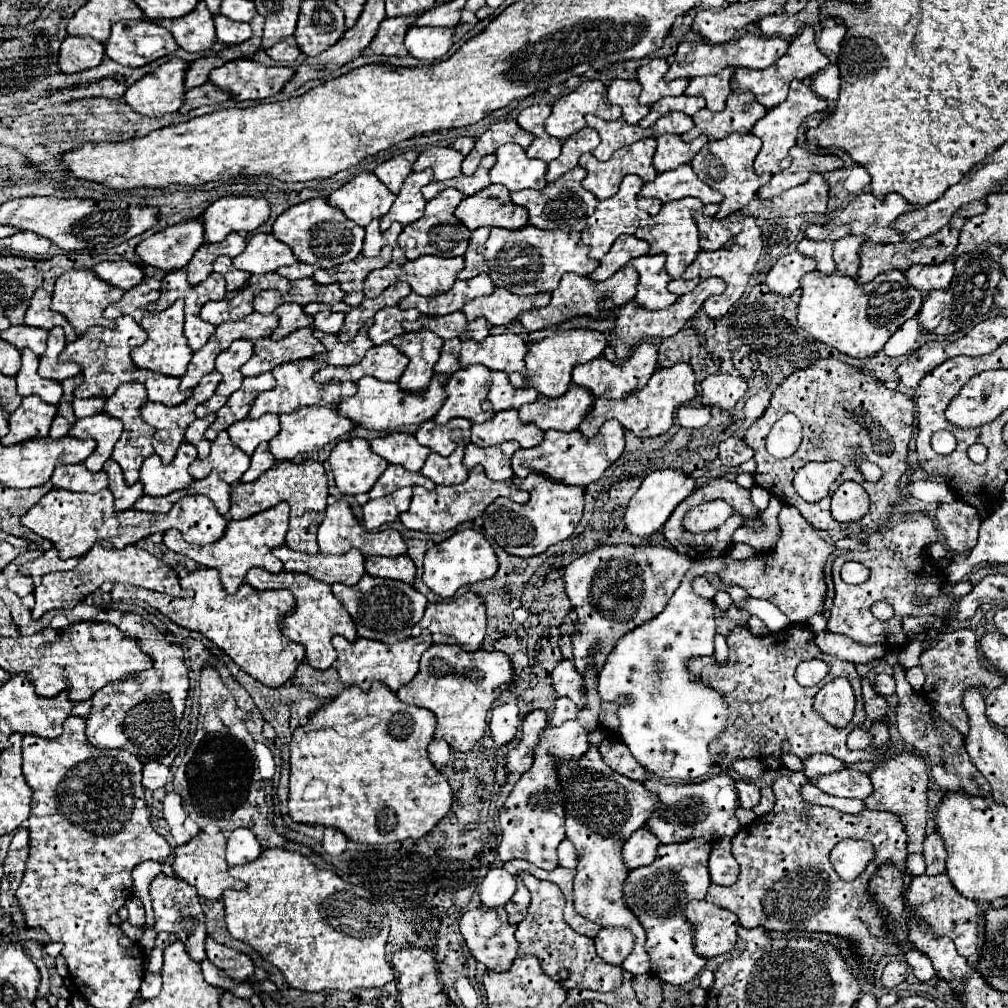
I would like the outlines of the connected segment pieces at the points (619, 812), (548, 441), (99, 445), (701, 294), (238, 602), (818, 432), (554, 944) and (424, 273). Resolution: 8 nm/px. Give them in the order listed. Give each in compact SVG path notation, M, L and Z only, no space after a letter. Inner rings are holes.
M599 729L589 733L590 749L580 759L558 759L556 775L564 793L566 811L566 837L572 841L578 853L578 867L574 877L574 909L588 921L600 927L624 927L634 935L632 953L624 959L622 967L632 975L642 975L650 971L650 959L644 949L646 933L634 917L634 913L622 903L622 881L628 875L626 865L620 859L620 849L624 839L628 839L646 819L660 807L658 797L644 789L642 783L614 773L600 757L598 747L605 736Z
M616 419L606 421L598 435L588 439L580 431L570 431L570 433L560 433L560 431L544 431L544 441L536 447L530 449L518 449L512 457L512 469L514 475L526 477L528 473L542 473L548 475L554 481L566 483L566 485L578 485L586 487L600 479L606 467L610 467L624 451L624 429Z
M98 413L86 419L78 419L72 429L68 431L70 437L92 437L96 441L94 455L90 455L84 465L88 471L96 473L102 469L102 465L110 459L112 447L118 441L118 435L122 433L122 421L116 417L110 417L106 413Z
M708 277L694 291L678 297L676 303L672 303L668 309L662 309L662 311L646 311L644 307L638 307L636 303L626 303L624 307L618 309L618 319L616 319L616 327L614 327L616 357L618 359L626 359L630 355L630 349L634 349L640 341L644 341L648 337L670 337L670 335L676 335L684 327L684 323L702 307L702 303L710 295L722 293L724 289L726 289L726 283L720 277Z
M198 569L188 573L184 581L186 589L194 589L192 599L176 599L166 593L154 593L148 589L138 589L132 585L114 585L112 599L140 599L150 603L154 609L164 613L170 621L180 627L192 629L208 637L216 643L242 671L246 671L256 681L278 687L294 677L294 671L304 661L304 647L290 641L282 635L278 621L294 607L294 595L286 589L272 589L272 591L256 591L250 585L240 585L234 595L228 595L222 585L218 571L214 569Z
M820 359L808 369L794 371L790 377L784 379L784 383L776 389L774 395L780 397L780 407L768 407L760 417L762 422L754 422L748 427L744 436L744 441L754 449L754 461L758 465L754 479L760 487L764 487L770 495L780 497L786 505L794 505L814 529L843 530L846 525L836 522L830 513L831 496L838 489L838 485L832 485L828 497L818 503L804 501L802 497L796 495L792 487L794 473L796 469L800 469L800 465L808 461L838 461L846 467L846 471L838 477L838 481L846 481L846 479L858 481L870 495L872 501L870 511L858 523L862 529L878 529L890 515L906 509L908 499L904 497L902 491L902 477L906 477L906 469L908 469L906 453L908 453L908 441L910 441L912 417L914 417L914 403L908 395L900 391L890 391L880 381L874 381L870 375L864 375L856 367L836 359ZM794 411L798 411L802 428L806 423L802 449L788 459L774 459L764 449L765 439L772 425L784 413L794 413ZM810 415L814 415L812 421ZM856 447L858 447L856 453L844 455L844 449L856 449ZM858 459L878 463L878 467L882 469L882 477L876 483L866 481L864 475L856 469L856 463L852 463Z
M520 871L518 879L528 887L530 891L530 907L528 915L524 921L518 923L516 929L516 941L518 941L518 957L522 955L536 955L540 961L542 971L556 979L562 989L590 989L590 991L600 991L600 993L612 993L622 985L622 967L604 963L600 955L596 955L594 939L586 935L578 935L572 931L572 927L564 921L562 909L564 909L564 895L558 891L558 885L550 881L536 879L528 871ZM560 971L568 971L568 979L560 977Z
M422 255L414 261L406 261L404 265L396 265L390 263L388 267L382 269L374 269L368 273L366 281L364 281L364 295L374 299L378 297L388 285L398 283L398 281L406 281L410 283L412 291L416 291L418 295L438 295L438 293L446 293L452 283L456 281L456 275L464 269L464 259L462 257L434 257L434 255Z

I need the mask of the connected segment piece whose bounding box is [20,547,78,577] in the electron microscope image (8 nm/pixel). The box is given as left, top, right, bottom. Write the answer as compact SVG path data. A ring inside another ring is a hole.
M52 547L50 551L44 551L40 557L36 557L30 563L24 563L20 567L20 573L30 575L30 577L42 577L46 573L56 573L56 571L70 571L74 569L78 563L78 559L70 557L70 559L60 559L58 549Z

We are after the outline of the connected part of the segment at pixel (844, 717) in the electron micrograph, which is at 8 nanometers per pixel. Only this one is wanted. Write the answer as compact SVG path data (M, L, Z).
M846 679L826 683L814 697L814 711L834 727L846 727L854 713L854 691Z

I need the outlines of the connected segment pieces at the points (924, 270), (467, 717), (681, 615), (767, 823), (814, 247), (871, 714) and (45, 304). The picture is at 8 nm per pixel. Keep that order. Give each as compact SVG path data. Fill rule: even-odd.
M950 261L938 265L912 265L906 271L908 281L920 291L946 289L952 281L952 275L954 275L954 265Z
M430 645L420 659L420 669L416 677L398 689L398 699L408 705L418 705L430 709L436 719L434 739L444 739L456 751L470 751L476 741L480 741L488 729L486 715L492 701L514 681L514 669L506 653L484 651L474 653L464 651L458 645Z
M684 591L684 601L674 601L672 597L662 613L654 619L646 621L644 625L628 631L616 643L616 647L608 653L602 671L598 673L598 693L602 701L614 701L626 697L628 701L618 705L618 719L620 719L620 737L650 773L662 771L662 777L668 779L696 779L710 771L712 757L708 757L708 745L726 729L728 725L728 703L720 691L714 691L704 681L698 681L686 667L686 663L694 657L714 655L714 611L716 603L712 599L702 599L694 595L694 591Z
M802 771L784 775L772 783L772 789L776 795L776 809L762 815L760 821L754 821L754 823L742 827L738 831L738 835L732 839L732 855L740 865L738 881L730 887L710 885L706 901L736 913L738 921L744 929L752 929L752 927L764 927L768 931L798 929L798 931L824 931L824 933L848 937L856 945L856 951L860 953L860 957L864 961L866 975L870 975L870 971L874 969L874 965L880 961L882 955L902 953L902 949L898 949L900 947L898 939L894 939L894 935L890 935L890 931L886 931L886 923L884 923L882 915L878 915L878 905L874 905L874 913L872 913L872 901L866 893L866 883L868 883L870 875L876 871L876 867L886 861L892 861L894 865L898 865L898 869L902 869L906 873L906 855L908 853L906 853L904 823L900 821L898 815L888 813L888 811L864 809L858 815L848 815L848 813L840 813L832 807L812 805L812 803L804 801L804 797L800 793L804 783L808 783L808 779ZM802 813L806 813L808 819L802 819L800 817ZM842 839L866 839L874 845L874 859L868 863L866 871L860 877L856 877L854 881L842 881L834 873L834 869L828 861L832 847Z
M804 237L800 243L798 243L798 251L804 253L804 255L810 255L818 261L818 271L830 275L834 269L836 269L836 263L832 259L832 251L834 251L834 241L816 241L816 239L808 239Z
M860 679L862 683L862 695L864 695L864 705L866 705L866 723L872 725L874 719L884 719L888 709L886 709L886 699L878 693L874 693L874 687L868 679Z
M44 289L34 291L34 297L30 299L24 323L30 325L30 327L42 327L42 329L52 329L52 327L60 325L64 329L68 341L74 341L78 337L76 331L74 331L74 327L70 325L70 321L64 315L54 313L50 309L50 293L44 291Z

